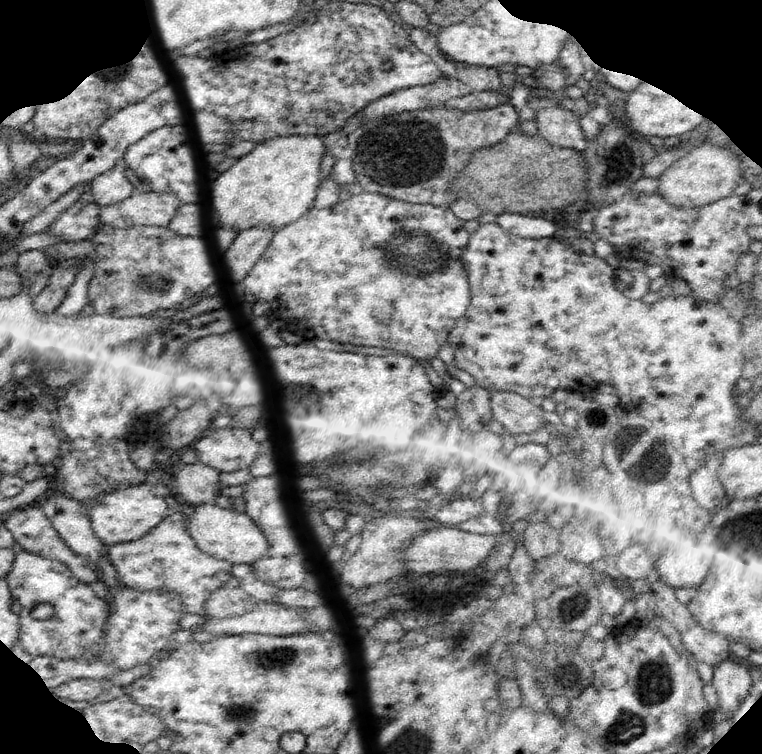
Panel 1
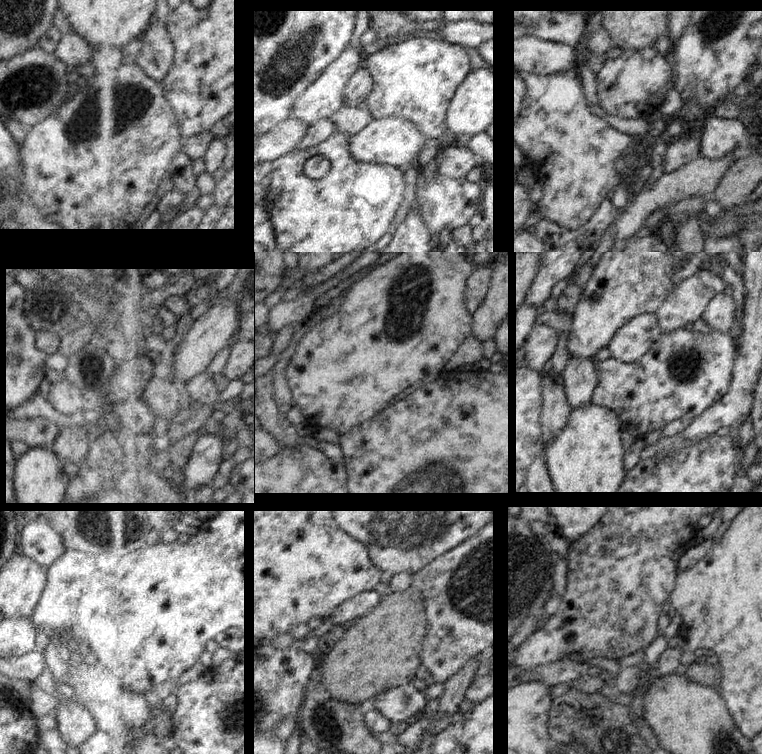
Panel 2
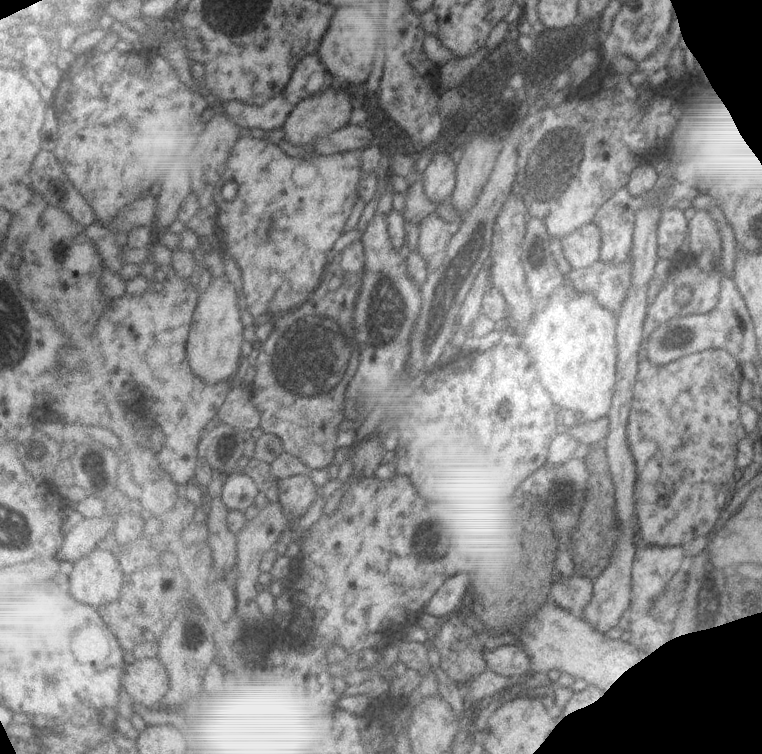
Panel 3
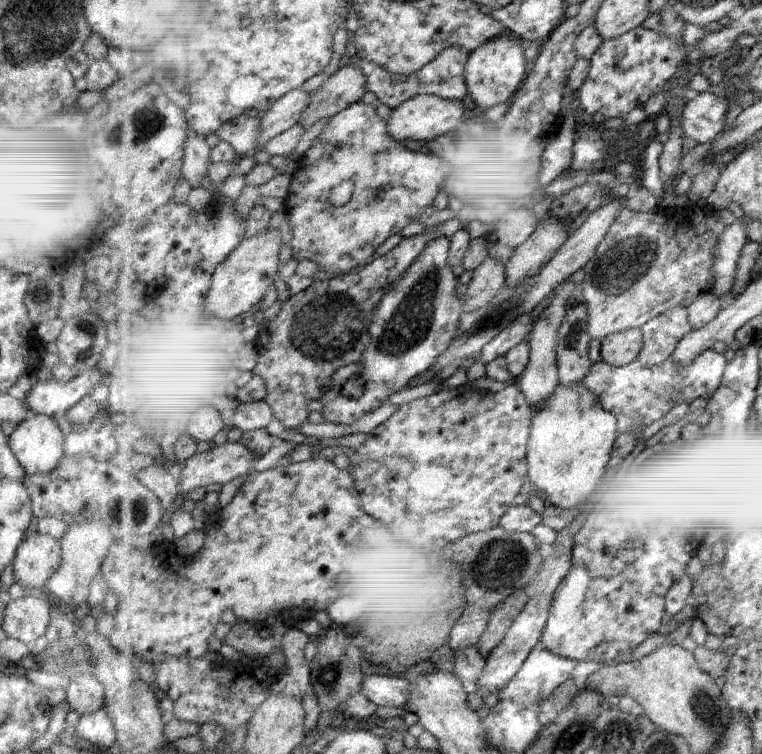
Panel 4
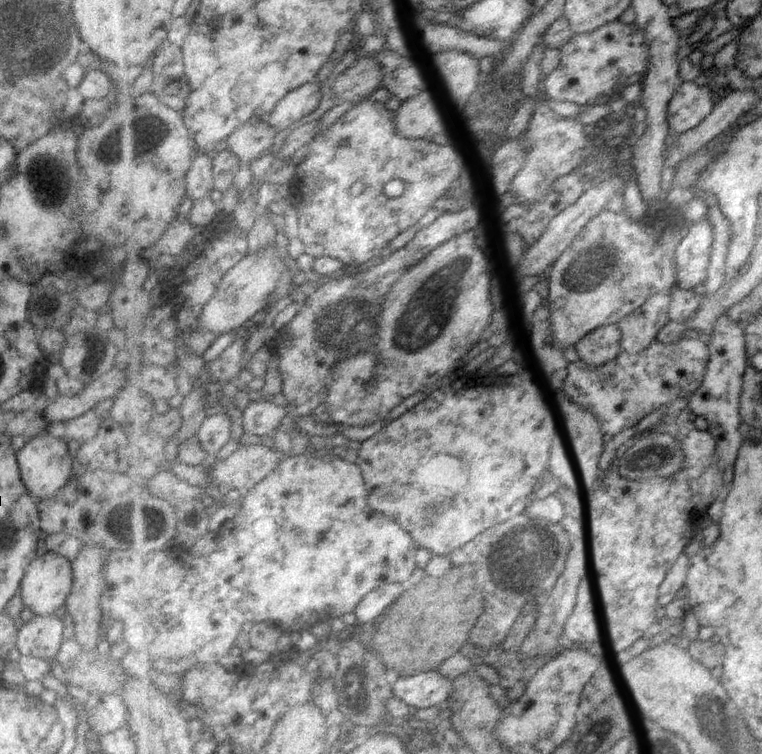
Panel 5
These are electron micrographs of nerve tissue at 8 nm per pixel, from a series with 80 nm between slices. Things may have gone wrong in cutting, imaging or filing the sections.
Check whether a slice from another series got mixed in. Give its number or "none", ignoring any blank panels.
none

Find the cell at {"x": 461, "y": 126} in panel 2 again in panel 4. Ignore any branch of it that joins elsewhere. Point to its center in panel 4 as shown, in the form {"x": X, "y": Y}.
{"x": 495, "y": 73}

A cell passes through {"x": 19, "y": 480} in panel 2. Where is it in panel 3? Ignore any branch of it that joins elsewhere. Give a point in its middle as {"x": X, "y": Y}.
{"x": 96, "y": 579}

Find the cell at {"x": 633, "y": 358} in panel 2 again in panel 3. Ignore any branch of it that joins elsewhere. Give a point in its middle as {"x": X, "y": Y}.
{"x": 582, "y": 249}

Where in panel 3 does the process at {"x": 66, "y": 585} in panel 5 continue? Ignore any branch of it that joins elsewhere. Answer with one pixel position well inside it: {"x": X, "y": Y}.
{"x": 146, "y": 683}

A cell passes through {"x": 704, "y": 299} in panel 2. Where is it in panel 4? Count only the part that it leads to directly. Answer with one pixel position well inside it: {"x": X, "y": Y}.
{"x": 663, "y": 336}

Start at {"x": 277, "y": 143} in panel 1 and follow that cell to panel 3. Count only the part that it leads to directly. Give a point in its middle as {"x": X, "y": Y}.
{"x": 572, "y": 340}

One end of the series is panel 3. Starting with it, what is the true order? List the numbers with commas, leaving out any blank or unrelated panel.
3, 4, 5, 1, 2

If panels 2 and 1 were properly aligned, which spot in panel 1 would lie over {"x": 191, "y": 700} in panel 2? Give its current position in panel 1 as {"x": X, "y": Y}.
{"x": 709, "y": 268}

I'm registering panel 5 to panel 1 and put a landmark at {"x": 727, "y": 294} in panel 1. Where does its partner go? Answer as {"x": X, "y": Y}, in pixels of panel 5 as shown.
{"x": 190, "y": 693}

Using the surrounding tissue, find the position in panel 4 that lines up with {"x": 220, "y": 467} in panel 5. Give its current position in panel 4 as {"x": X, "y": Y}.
{"x": 208, "y": 462}

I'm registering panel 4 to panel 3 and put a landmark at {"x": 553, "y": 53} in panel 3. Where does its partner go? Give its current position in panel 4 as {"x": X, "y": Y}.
{"x": 675, "y": 157}

